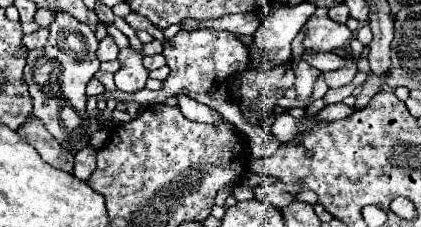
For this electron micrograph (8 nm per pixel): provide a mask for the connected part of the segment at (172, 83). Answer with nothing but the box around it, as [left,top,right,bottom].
[100,28,280,159]

